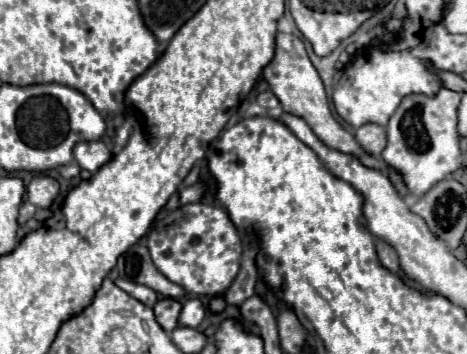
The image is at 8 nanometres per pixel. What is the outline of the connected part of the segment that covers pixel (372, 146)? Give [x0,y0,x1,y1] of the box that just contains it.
[354,124,386,156]

